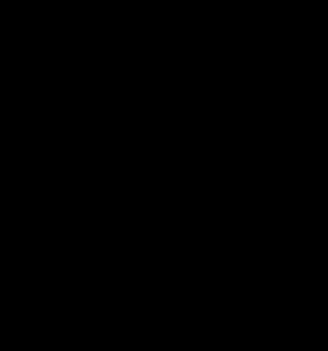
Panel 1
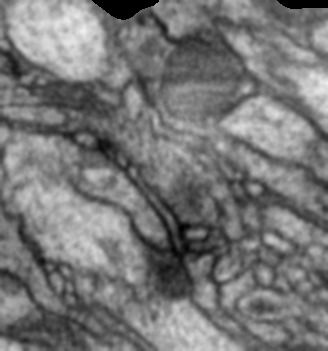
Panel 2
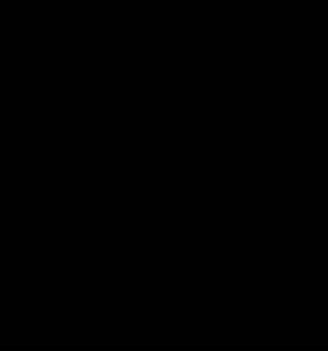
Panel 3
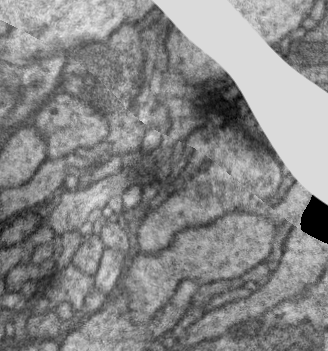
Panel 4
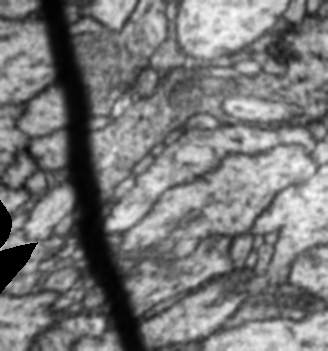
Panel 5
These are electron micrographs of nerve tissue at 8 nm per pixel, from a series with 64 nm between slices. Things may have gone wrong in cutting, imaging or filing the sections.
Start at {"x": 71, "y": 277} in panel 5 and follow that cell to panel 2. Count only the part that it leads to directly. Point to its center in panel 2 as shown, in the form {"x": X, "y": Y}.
{"x": 320, "y": 319}

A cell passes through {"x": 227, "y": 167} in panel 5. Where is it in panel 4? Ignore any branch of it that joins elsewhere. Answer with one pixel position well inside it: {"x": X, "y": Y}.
{"x": 222, "y": 254}

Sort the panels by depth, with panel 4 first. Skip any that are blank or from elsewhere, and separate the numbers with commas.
4, 2, 5

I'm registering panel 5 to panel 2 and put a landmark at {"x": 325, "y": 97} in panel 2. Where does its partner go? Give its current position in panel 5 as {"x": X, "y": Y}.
{"x": 30, "y": 62}

